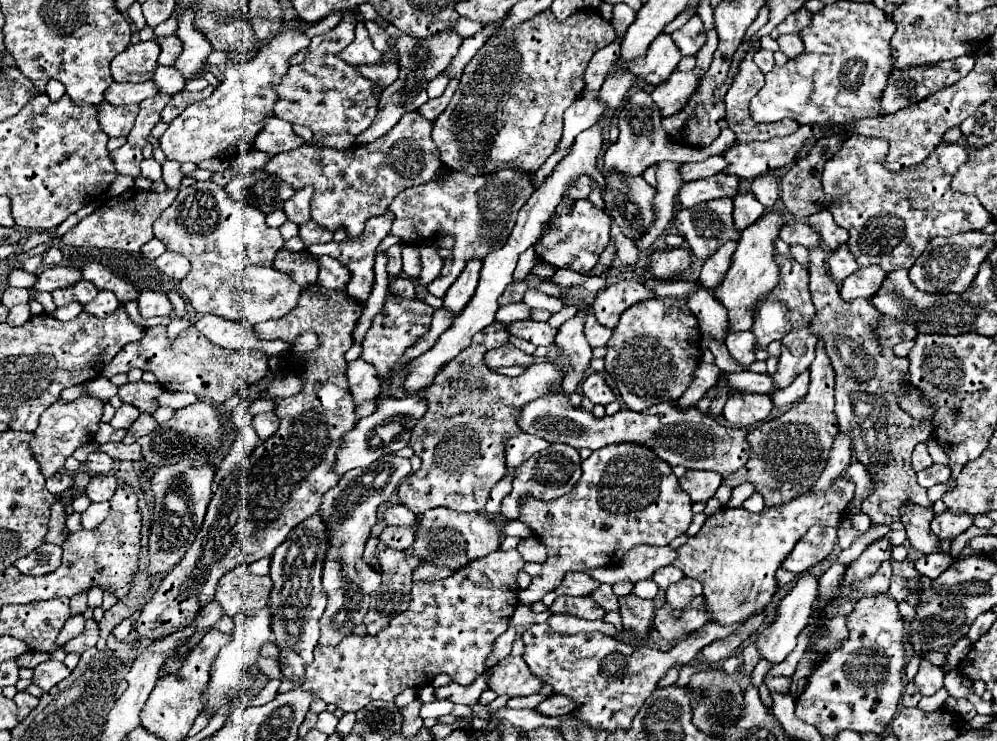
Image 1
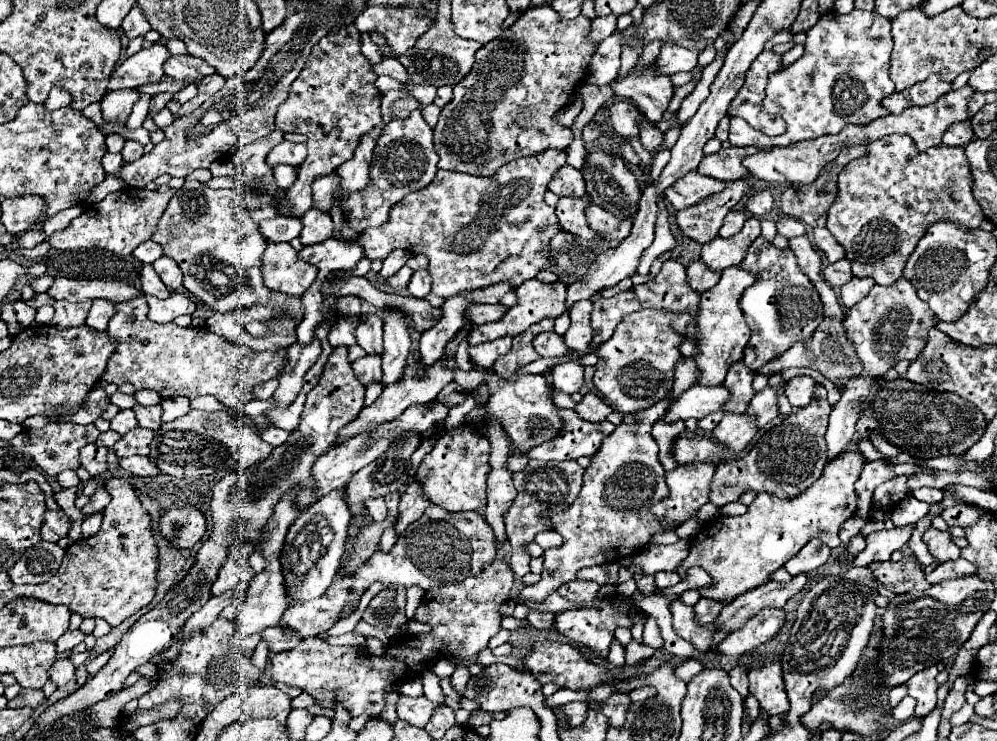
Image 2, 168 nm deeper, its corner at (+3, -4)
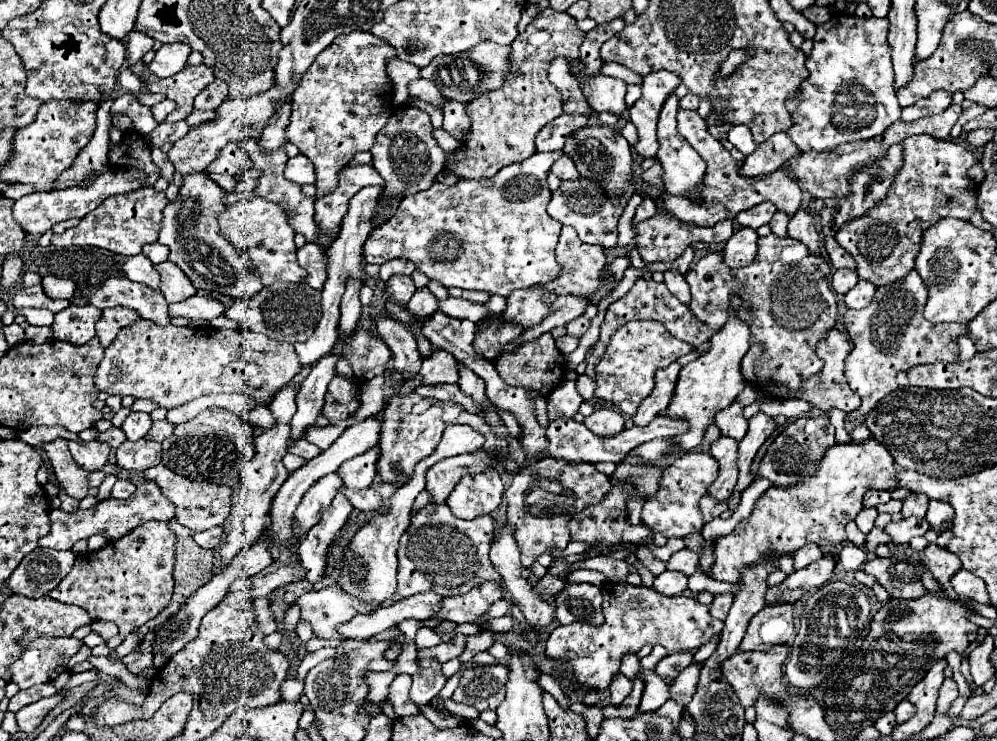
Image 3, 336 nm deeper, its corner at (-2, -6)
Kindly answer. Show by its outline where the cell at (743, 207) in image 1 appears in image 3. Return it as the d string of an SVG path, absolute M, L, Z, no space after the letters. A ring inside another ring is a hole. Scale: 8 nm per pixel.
M656 214L640 224L634 224L634 244L640 252L640 258L646 262L646 264L652 264L652 262L672 262L676 260L688 246L696 244L698 240L700 242L706 242L706 244L720 244L720 242L726 242L732 234L734 234L734 222L732 220L722 220L710 228L702 228L702 226L696 226L696 224L686 224L686 222L680 222L676 216L672 214Z

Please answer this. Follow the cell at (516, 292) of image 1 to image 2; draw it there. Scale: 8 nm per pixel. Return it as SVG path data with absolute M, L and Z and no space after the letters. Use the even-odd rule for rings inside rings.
M509 282L485 286L485 288L479 288L479 290L473 290L473 302L477 302L477 304L497 304L511 290L513 290L513 286L509 286Z

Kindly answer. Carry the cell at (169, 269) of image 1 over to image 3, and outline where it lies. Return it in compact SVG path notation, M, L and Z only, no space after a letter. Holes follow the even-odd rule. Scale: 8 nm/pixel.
M170 260L158 264L156 270L160 274L160 292L168 302L182 302L198 292L184 276L184 272L174 264L170 264Z

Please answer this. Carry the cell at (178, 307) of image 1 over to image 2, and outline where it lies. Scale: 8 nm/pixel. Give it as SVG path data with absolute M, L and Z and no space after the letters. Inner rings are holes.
M145 264L141 270L141 288L145 294L153 294L153 296L163 298L163 300L171 296L171 292L165 290L165 284L161 282L161 278L155 274L153 266L149 266L149 264Z

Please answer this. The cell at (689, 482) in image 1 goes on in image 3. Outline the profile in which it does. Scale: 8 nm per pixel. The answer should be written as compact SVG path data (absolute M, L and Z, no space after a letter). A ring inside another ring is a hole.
M686 452L678 456L662 474L660 488L654 496L648 496L642 508L642 522L660 532L666 538L684 538L694 532L702 532L702 514L698 510L698 500L706 494L706 488L718 476L718 462L706 452Z

